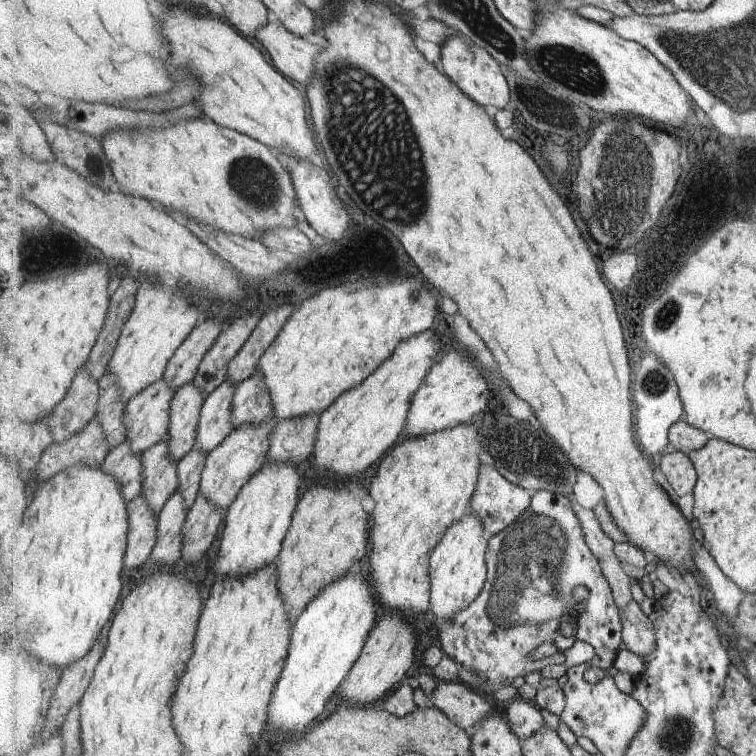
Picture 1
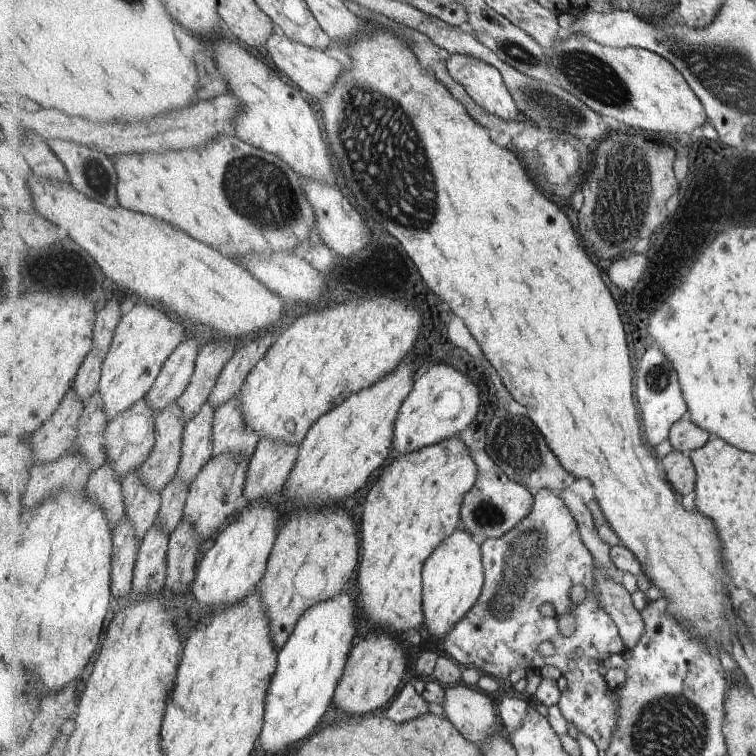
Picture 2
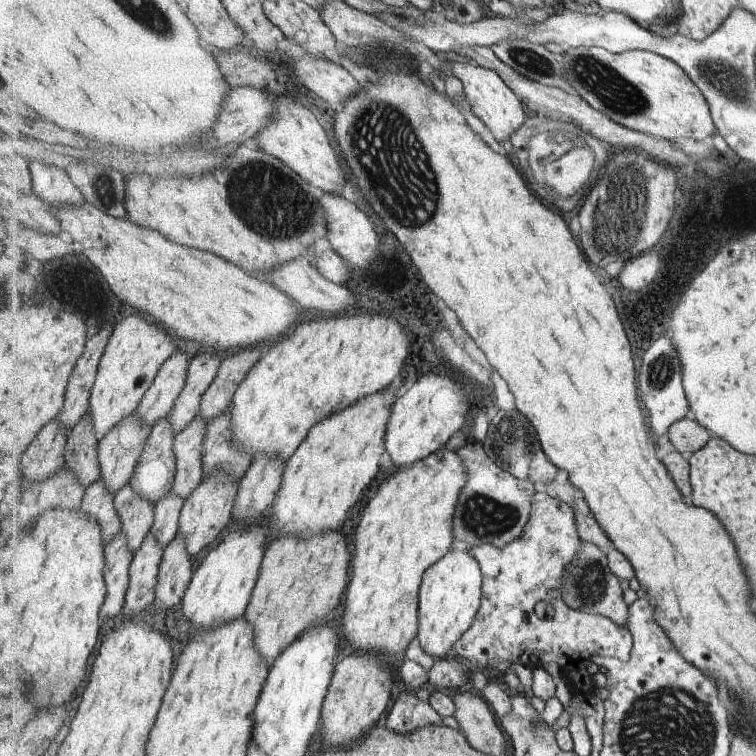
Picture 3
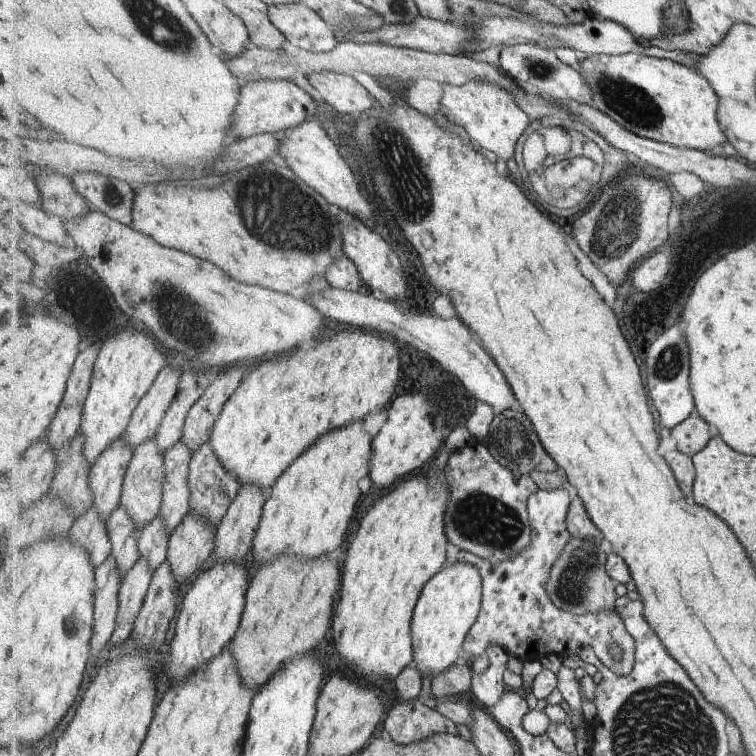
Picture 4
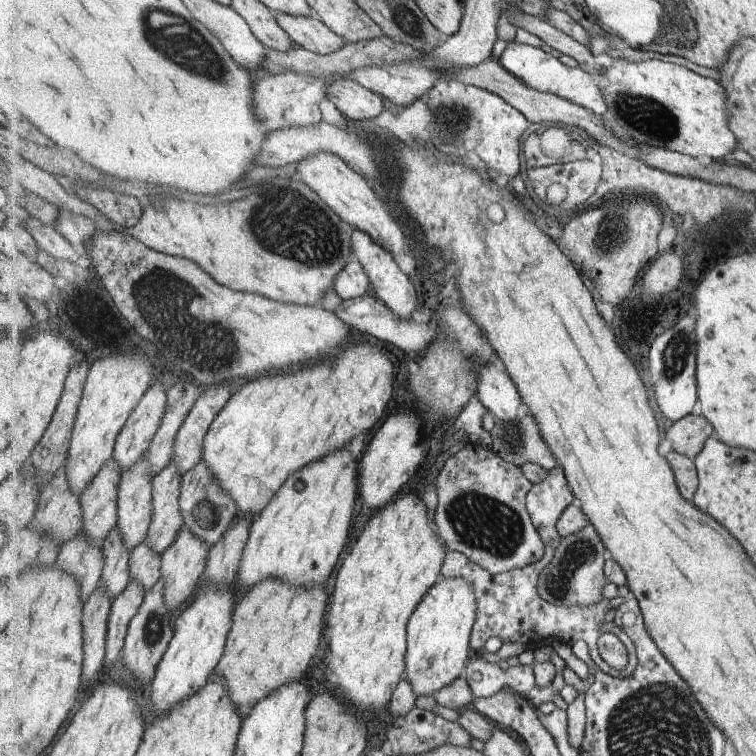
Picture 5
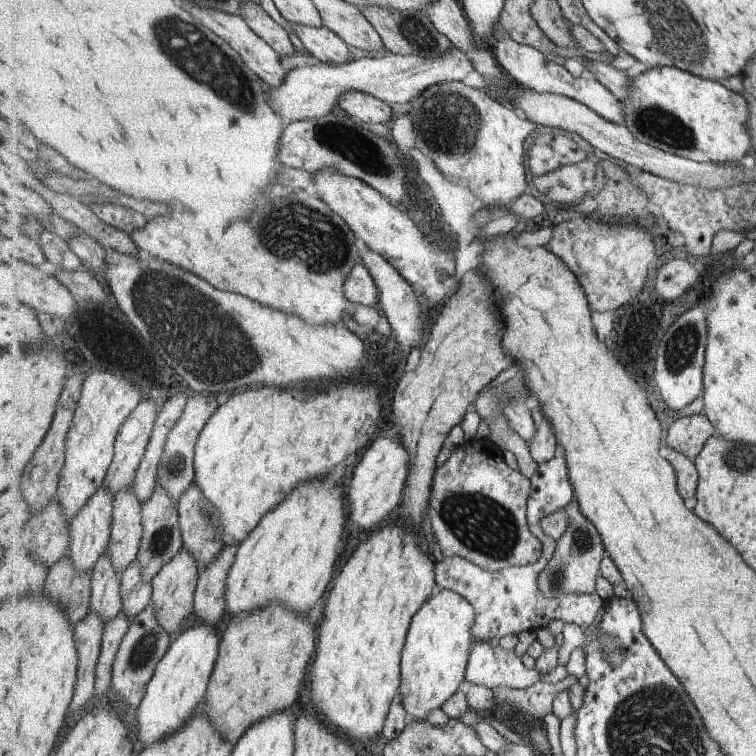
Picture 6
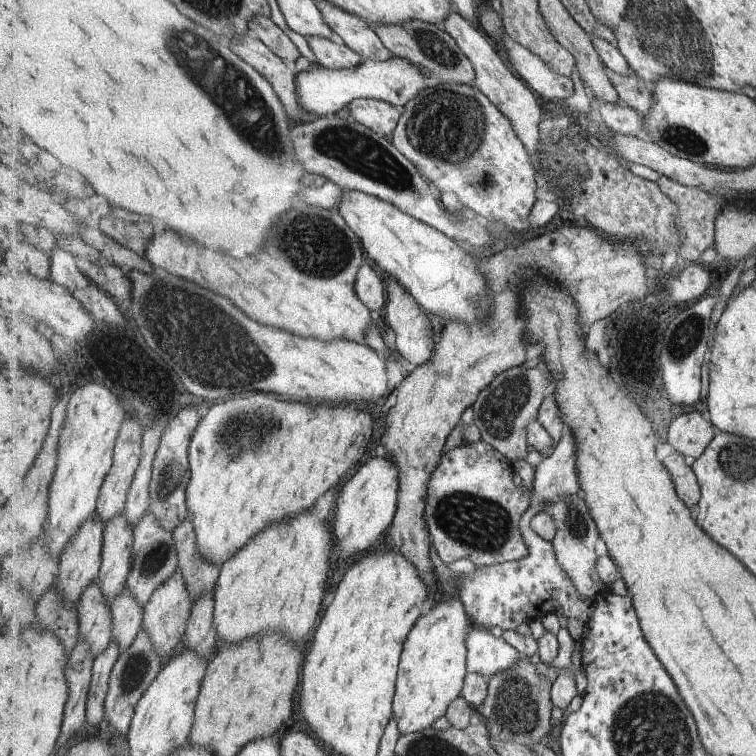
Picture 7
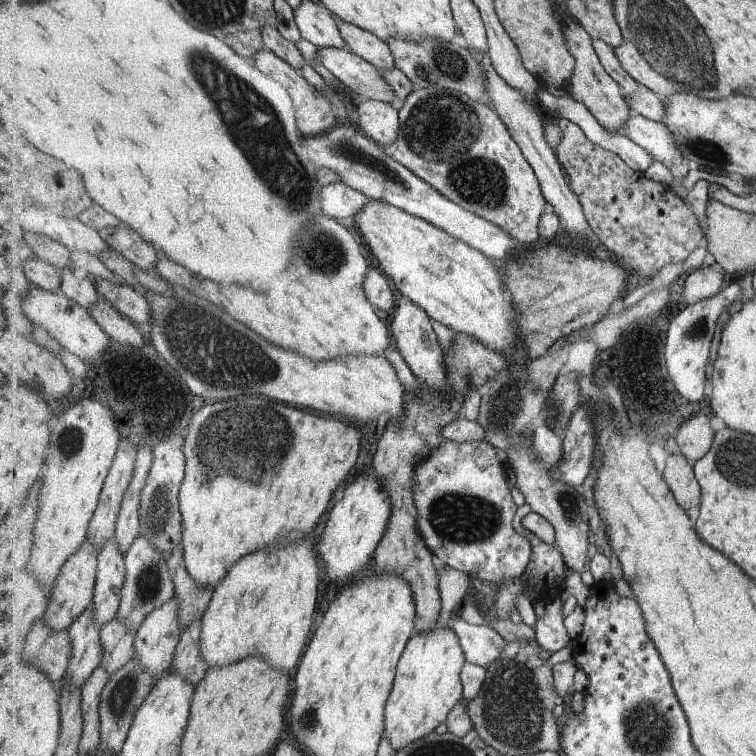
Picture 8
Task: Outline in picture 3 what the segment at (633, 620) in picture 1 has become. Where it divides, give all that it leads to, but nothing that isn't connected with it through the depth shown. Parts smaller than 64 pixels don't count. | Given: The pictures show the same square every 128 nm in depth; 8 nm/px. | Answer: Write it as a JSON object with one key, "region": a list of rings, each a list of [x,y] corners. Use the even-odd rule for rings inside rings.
{"region":[[[585,541],[581,546],[577,558],[568,566],[568,573],[565,574],[563,582],[563,598],[565,604],[575,610],[583,610],[591,614],[602,614],[612,618],[613,622],[627,628],[629,626],[629,605],[623,600],[620,578],[613,574],[612,567],[608,563],[608,554],[601,550],[600,546]]]}

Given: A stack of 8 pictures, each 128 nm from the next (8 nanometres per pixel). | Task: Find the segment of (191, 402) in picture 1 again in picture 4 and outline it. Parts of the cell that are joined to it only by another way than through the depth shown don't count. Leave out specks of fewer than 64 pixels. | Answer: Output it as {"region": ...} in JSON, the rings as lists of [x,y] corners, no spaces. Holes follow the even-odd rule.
{"region":[[[156,437],[137,447],[134,452],[132,465],[129,466],[127,478],[125,478],[124,493],[120,504],[127,508],[129,516],[135,520],[137,530],[140,532],[161,512],[165,494],[165,478],[167,478],[165,474],[165,462],[167,461],[167,456],[161,452]]]}

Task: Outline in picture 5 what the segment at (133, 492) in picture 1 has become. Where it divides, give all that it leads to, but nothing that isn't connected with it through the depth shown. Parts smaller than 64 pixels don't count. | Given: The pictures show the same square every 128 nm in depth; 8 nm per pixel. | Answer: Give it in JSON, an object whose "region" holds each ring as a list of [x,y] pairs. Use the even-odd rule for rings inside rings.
{"region":[[[84,532],[63,544],[57,565],[65,572],[76,574],[81,584],[83,602],[97,590],[105,566],[105,554],[101,546],[94,545]]]}

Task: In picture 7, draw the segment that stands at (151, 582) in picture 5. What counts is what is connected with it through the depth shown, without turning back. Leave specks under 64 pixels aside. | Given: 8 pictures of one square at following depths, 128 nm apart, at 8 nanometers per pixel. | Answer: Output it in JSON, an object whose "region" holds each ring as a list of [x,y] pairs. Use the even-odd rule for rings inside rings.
{"region":[[[129,586],[123,590],[123,594],[119,594],[112,601],[111,606],[113,612],[112,638],[117,640],[121,652],[127,652],[142,628],[144,607],[137,602]]]}

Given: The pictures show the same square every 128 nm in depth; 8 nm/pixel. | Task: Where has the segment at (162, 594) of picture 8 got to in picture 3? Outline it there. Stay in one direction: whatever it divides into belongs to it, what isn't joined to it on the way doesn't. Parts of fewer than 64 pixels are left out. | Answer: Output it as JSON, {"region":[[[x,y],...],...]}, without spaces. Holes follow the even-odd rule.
{"region":[[[199,415],[176,438],[177,474],[172,492],[184,500],[203,481],[203,444],[207,438],[208,423]]]}

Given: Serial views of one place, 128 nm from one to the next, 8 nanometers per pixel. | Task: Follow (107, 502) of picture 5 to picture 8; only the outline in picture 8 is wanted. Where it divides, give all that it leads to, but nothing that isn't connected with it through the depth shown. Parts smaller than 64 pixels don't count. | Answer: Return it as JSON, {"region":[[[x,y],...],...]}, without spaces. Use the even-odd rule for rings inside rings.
{"region":[[[85,540],[79,552],[73,554],[73,557],[65,562],[60,577],[55,582],[53,598],[49,602],[49,610],[45,614],[51,628],[55,628],[59,632],[67,630],[89,606],[92,606],[99,558],[100,551],[97,550],[97,546],[93,546],[93,542],[89,542],[89,540]]]}

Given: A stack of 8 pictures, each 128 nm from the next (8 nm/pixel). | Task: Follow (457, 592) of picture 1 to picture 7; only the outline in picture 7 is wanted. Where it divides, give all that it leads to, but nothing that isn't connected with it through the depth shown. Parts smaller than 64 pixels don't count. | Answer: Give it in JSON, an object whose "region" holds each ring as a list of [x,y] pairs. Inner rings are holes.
{"region":[[[449,594],[428,606],[424,616],[417,621],[408,640],[404,644],[397,681],[396,696],[393,703],[393,716],[399,724],[401,734],[413,734],[432,727],[439,718],[448,713],[450,706],[462,696],[468,677],[468,636],[473,624],[464,602],[457,594]]]}

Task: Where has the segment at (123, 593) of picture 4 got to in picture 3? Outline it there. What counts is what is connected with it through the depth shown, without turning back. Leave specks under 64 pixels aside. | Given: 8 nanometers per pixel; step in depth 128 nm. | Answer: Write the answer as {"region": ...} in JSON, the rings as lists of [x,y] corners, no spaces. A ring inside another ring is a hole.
{"region":[[[149,532],[131,563],[129,590],[122,610],[125,618],[132,618],[154,603],[163,555],[164,548]]]}

